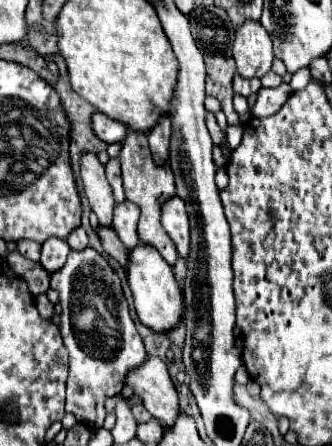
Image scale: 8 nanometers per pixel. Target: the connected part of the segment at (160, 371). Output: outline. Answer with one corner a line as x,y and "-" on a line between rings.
148,358
140,368
128,374
128,386
134,388
144,400
144,408
162,422
164,428
172,428
178,414
178,392
166,370
166,362
160,358

